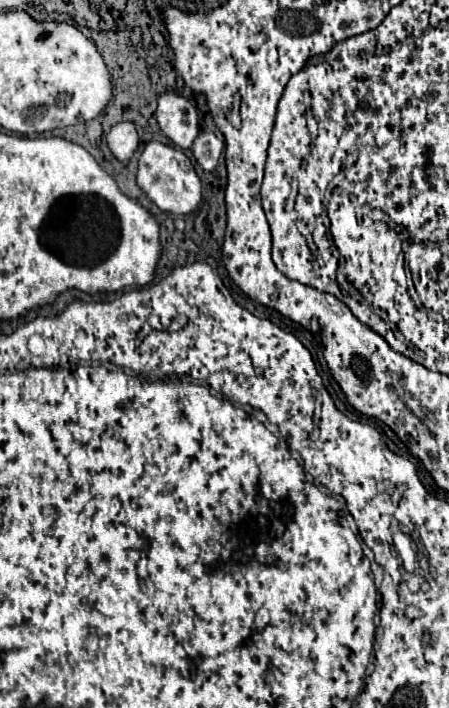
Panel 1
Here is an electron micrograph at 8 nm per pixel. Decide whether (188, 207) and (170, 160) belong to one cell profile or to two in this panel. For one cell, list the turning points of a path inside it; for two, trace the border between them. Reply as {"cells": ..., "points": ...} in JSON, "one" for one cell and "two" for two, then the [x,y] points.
{"cells":"one","points":[[178,184]]}

